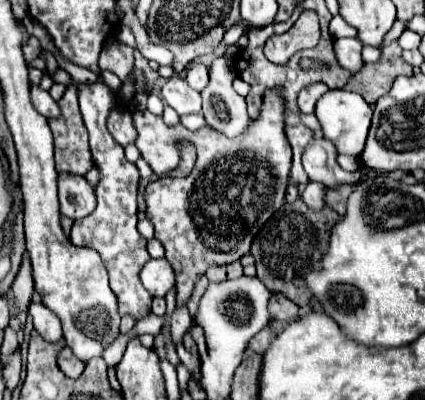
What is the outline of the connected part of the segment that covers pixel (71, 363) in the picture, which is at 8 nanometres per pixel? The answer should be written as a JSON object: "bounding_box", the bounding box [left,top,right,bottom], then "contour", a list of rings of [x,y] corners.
{"bounding_box":[57,348,85,378],"contour":[[[67,348],[61,350],[57,362],[59,362],[59,368],[63,370],[63,374],[69,378],[79,378],[85,370],[85,362],[81,362],[79,358],[73,358],[73,352],[69,352]]]}

